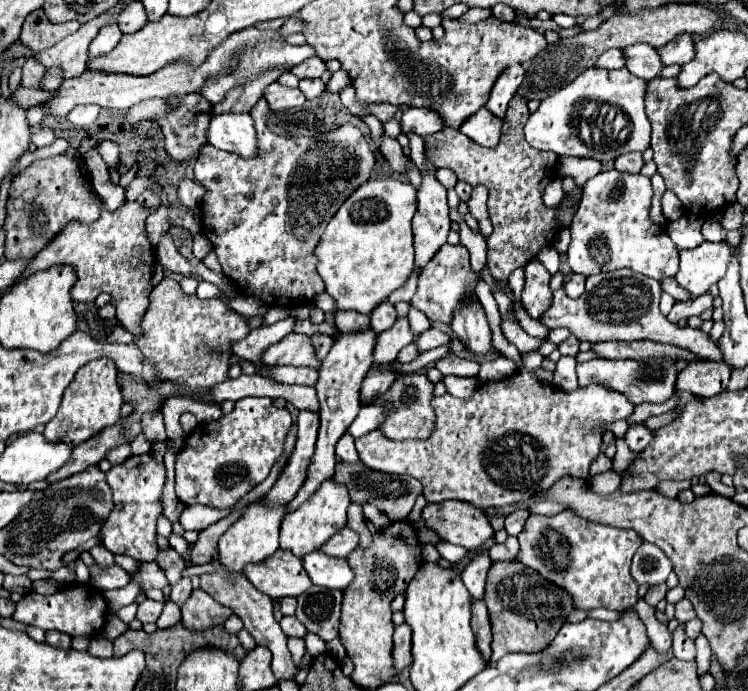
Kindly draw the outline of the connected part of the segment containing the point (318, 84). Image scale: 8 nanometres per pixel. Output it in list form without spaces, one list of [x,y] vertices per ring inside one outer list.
[[[302,79],[300,91],[306,95],[306,99],[314,99],[324,91],[324,83],[322,83],[322,79]]]

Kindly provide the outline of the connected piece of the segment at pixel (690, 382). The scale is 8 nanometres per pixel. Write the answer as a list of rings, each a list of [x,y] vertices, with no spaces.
[[[712,361],[704,363],[704,367],[686,367],[684,371],[680,371],[676,389],[708,399],[722,393],[728,385],[728,379],[730,379],[728,367],[724,367],[724,363]]]

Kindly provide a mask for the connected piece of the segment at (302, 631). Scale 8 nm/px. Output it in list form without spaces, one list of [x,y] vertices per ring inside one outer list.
[[[282,617],[280,627],[286,631],[288,637],[306,637],[306,627],[296,617]]]

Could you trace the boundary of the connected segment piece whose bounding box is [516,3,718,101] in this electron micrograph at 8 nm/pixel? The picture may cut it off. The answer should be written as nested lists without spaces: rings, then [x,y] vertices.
[[[668,3],[668,5],[656,7],[656,9],[640,9],[638,13],[618,11],[616,15],[606,19],[594,31],[584,31],[576,37],[560,39],[558,43],[548,45],[540,55],[536,55],[530,61],[524,83],[518,87],[516,95],[524,97],[526,101],[532,101],[532,99],[542,101],[548,95],[558,91],[558,75],[560,75],[560,87],[572,83],[572,79],[576,79],[576,75],[580,75],[580,71],[592,67],[596,63],[596,59],[606,49],[612,49],[612,47],[626,49],[626,47],[636,45],[636,43],[648,43],[652,47],[662,47],[664,43],[672,41],[676,35],[706,33],[716,23],[718,23],[718,15],[712,9],[706,9],[706,7],[700,7],[700,5],[684,5],[684,3]]]

